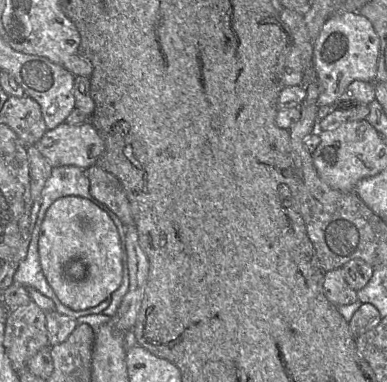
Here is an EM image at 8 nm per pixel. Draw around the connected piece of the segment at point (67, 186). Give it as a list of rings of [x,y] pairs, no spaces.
[[[73,165],[53,167],[42,190],[42,204],[36,223],[44,220],[46,211],[54,201],[65,196],[77,196],[91,201],[107,214],[116,216],[108,207],[97,201],[89,192],[89,179],[86,169]]]

